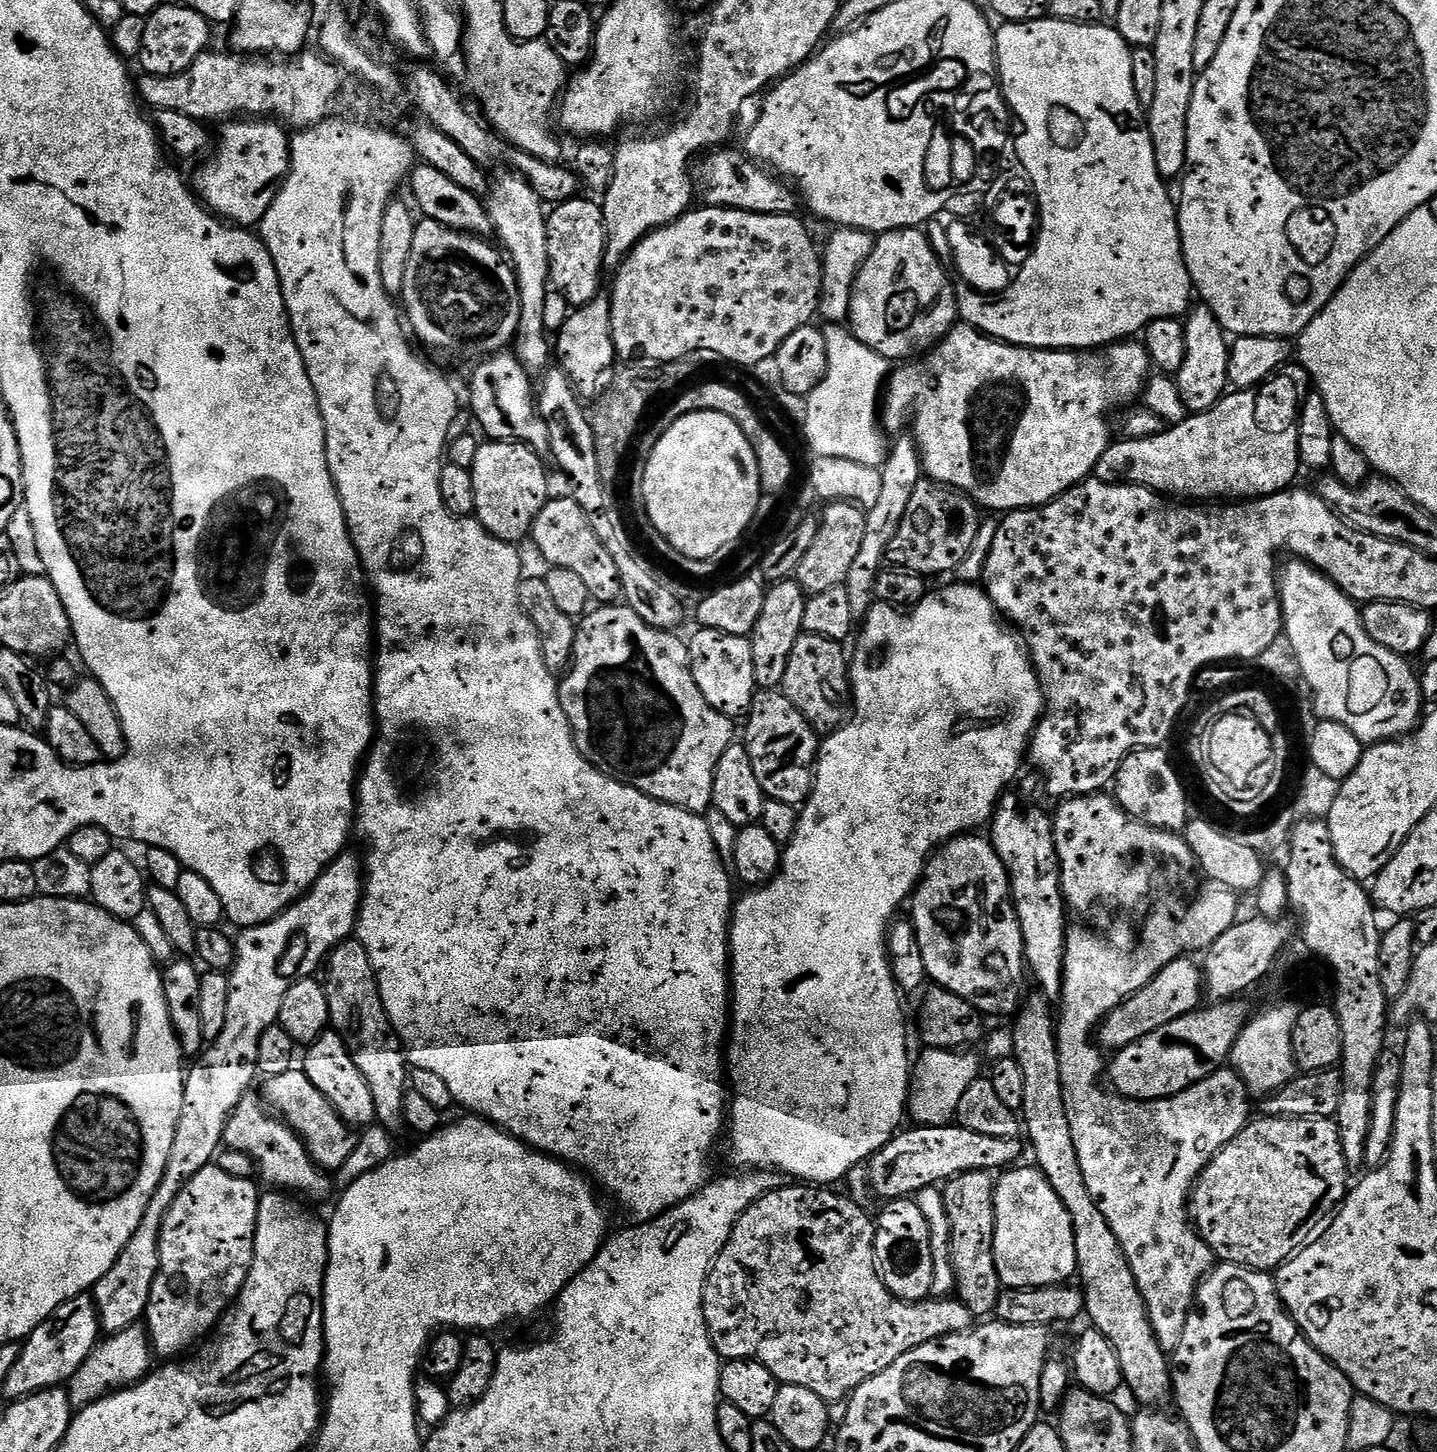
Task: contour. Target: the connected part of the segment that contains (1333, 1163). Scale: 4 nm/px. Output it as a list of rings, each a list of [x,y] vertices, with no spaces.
[[[1264,1116],[1259,1119],[1253,1119],[1236,1137],[1230,1142],[1226,1142],[1226,1146],[1222,1150],[1218,1150],[1218,1154],[1214,1154],[1212,1161],[1207,1164],[1195,1184],[1192,1185],[1192,1195],[1187,1210],[1191,1223],[1200,1233],[1201,1240],[1206,1242],[1206,1246],[1210,1246],[1212,1255],[1217,1261],[1225,1264],[1237,1264],[1243,1268],[1254,1268],[1257,1272],[1271,1273],[1309,1243],[1317,1229],[1335,1213],[1338,1205],[1350,1191],[1350,1179],[1348,1180],[1350,1169],[1342,1154],[1342,1142],[1338,1138],[1335,1119],[1303,1120],[1289,1116]]]

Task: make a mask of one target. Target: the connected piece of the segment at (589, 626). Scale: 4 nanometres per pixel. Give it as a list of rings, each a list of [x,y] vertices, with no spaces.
[[[593,607],[579,621],[576,629],[572,662],[566,675],[558,684],[560,701],[562,702],[562,710],[572,727],[572,736],[576,740],[578,750],[602,774],[606,774],[623,784],[628,784],[631,788],[636,788],[650,798],[661,800],[663,804],[678,806],[687,812],[704,814],[712,807],[714,770],[718,770],[718,758],[722,758],[722,754],[726,754],[728,747],[734,743],[734,736],[732,736],[734,720],[733,717],[723,716],[718,710],[714,710],[714,706],[710,706],[710,702],[706,702],[706,698],[702,698],[702,690],[698,690],[698,682],[694,682],[692,659],[688,656],[688,644],[685,641],[680,641],[676,635],[675,631],[650,626],[645,620],[638,618],[638,614],[634,614],[634,610],[630,607]]]

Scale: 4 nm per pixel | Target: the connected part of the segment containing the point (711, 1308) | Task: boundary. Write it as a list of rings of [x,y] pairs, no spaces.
[[[781,1186],[775,1188],[773,1192],[767,1192],[758,1202],[754,1202],[740,1215],[738,1222],[733,1226],[730,1238],[718,1254],[718,1258],[713,1260],[712,1268],[708,1271],[706,1286],[704,1287],[704,1317],[708,1327],[708,1337],[712,1340],[714,1350],[720,1355],[721,1361],[729,1360],[757,1360],[774,1374],[774,1378],[781,1384],[790,1386],[806,1386],[806,1390],[814,1390],[818,1398],[835,1402],[847,1401],[862,1382],[882,1374],[902,1354],[910,1354],[918,1346],[926,1346],[926,1342],[946,1338],[954,1334],[969,1332],[974,1327],[974,1317],[970,1310],[959,1298],[929,1298],[927,1300],[917,1300],[909,1302],[899,1300],[882,1282],[882,1278],[876,1269],[876,1259],[874,1258],[874,1238],[876,1237],[876,1225],[871,1215],[867,1216],[858,1205],[852,1200],[847,1200],[844,1196],[832,1192],[828,1186],[792,1186],[787,1188]]]

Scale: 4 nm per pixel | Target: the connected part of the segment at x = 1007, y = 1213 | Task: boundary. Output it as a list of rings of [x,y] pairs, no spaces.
[[[1012,1166],[1003,1173],[1004,1177],[996,1180],[996,1189],[994,1190],[994,1262],[1000,1275],[1000,1283],[1004,1288],[1050,1288],[1055,1289],[1056,1284],[1067,1285],[1068,1279],[1076,1276],[1076,1255],[1074,1254],[1074,1226],[1070,1222],[1070,1214],[1066,1206],[1062,1206],[1062,1198],[1054,1194],[1054,1186],[1050,1186],[1048,1179],[1041,1174],[1040,1169],[1035,1166],[1029,1168],[1020,1168],[1021,1166]]]

